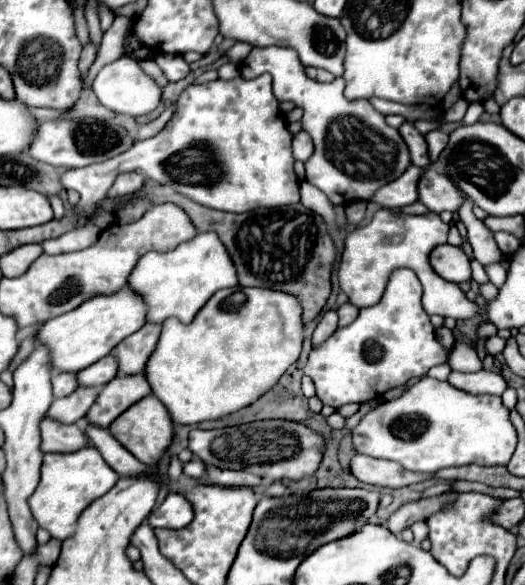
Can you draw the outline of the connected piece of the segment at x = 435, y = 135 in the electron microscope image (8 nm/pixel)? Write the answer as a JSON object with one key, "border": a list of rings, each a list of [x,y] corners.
{"border":[[[434,130],[434,132],[428,132],[426,134],[426,142],[428,142],[428,156],[432,162],[438,160],[442,148],[446,146],[446,140],[448,140],[448,134],[444,134],[442,130]]]}

